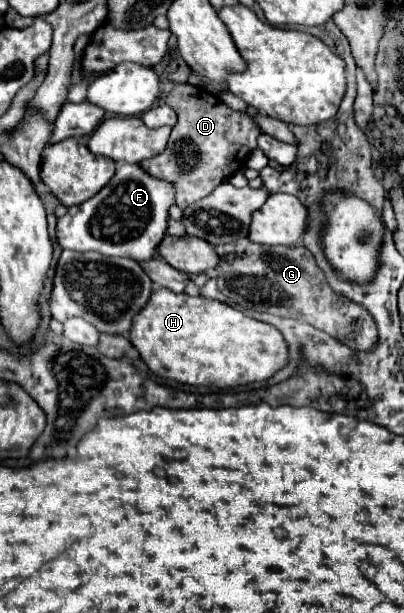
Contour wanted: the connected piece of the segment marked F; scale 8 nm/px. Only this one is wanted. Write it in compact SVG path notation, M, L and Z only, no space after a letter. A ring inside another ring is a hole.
M121 165L113 179L89 201L73 205L57 219L57 243L73 251L99 251L111 257L147 261L165 237L167 211L175 203L175 187L147 175L139 165Z

